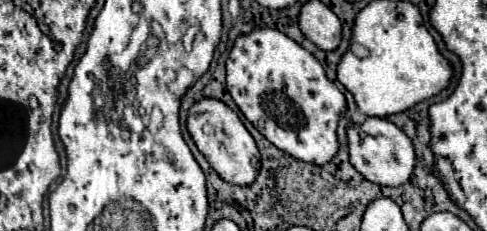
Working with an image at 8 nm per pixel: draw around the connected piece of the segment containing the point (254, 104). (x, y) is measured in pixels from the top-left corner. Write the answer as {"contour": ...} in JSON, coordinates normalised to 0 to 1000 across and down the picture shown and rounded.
{"contour":[[[538,121],[489,156],[464,260],[464,372],[497,494],[571,649],[649,719],[690,675],[690,554],[710,485],[710,424],[669,338],[657,268],[587,147]]]}

